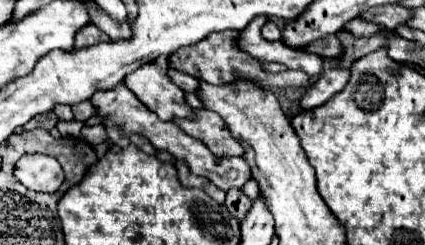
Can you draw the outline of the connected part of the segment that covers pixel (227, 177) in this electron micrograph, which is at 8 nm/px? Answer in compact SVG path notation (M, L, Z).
M123 83L111 91L103 91L103 93L95 93L91 97L91 103L95 103L95 109L99 115L105 117L103 125L107 129L107 135L109 139L119 145L119 147L127 147L129 145L129 135L131 133L141 133L145 135L155 149L165 149L169 151L173 157L177 159L185 159L191 167L191 173L199 175L199 177L205 177L209 179L211 183L215 183L219 189L223 191L229 191L231 187L237 187L241 189L245 185L245 181L251 177L251 171L249 171L249 165L245 163L243 157L215 157L201 141L189 137L179 125L175 125L173 121L167 121L163 123L153 111L149 111Z

